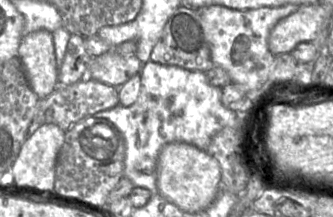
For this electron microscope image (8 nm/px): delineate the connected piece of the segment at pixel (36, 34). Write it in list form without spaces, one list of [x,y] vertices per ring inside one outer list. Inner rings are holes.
[[[40,29],[24,35],[18,57],[31,89],[40,99],[48,97],[58,86],[53,33]]]

